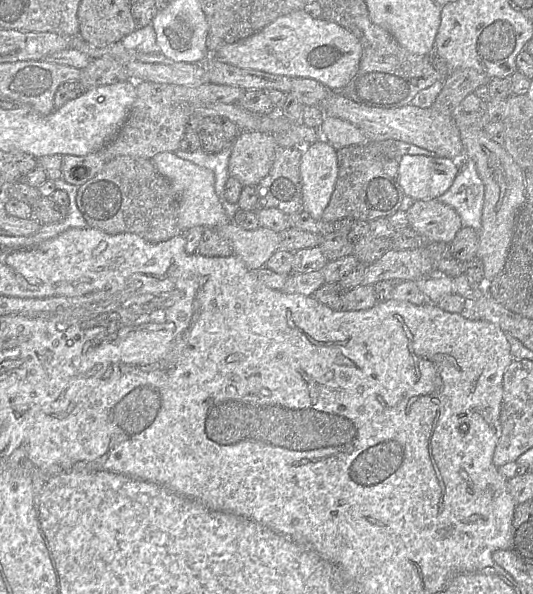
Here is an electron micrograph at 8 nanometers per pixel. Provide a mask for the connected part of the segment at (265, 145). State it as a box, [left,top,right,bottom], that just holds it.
[228,131,278,187]

